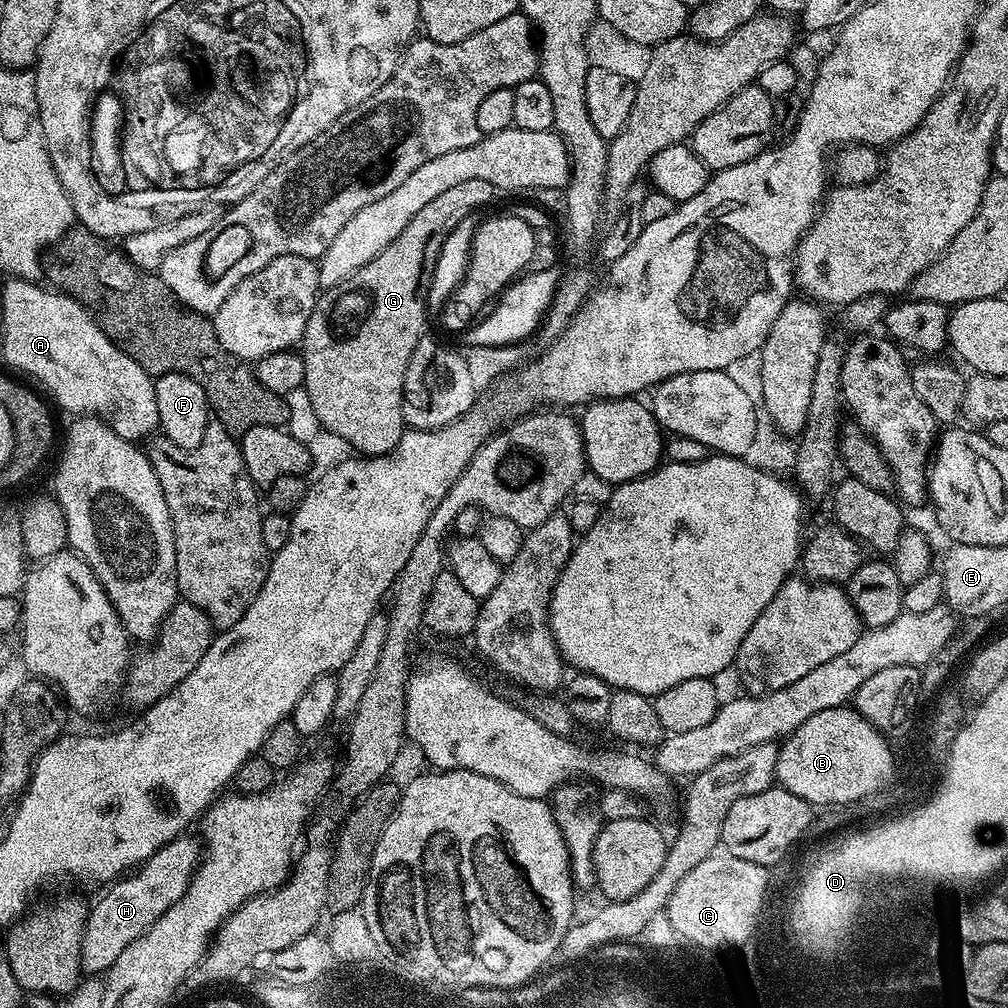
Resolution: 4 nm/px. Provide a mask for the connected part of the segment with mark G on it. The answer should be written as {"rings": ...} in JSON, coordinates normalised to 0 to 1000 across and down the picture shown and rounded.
{"rings":[[[474,177],[458,181],[447,188],[441,188],[439,192],[435,192],[435,196],[430,196],[424,204],[419,204],[418,210],[404,222],[403,228],[399,228],[399,232],[395,232],[395,236],[391,236],[391,240],[387,240],[387,244],[383,244],[383,248],[379,248],[379,252],[375,252],[375,256],[371,256],[371,260],[363,260],[363,264],[359,264],[359,268],[355,268],[347,276],[335,280],[335,284],[322,286],[314,293],[313,303],[304,319],[304,327],[300,338],[300,352],[302,355],[301,384],[304,387],[304,391],[308,391],[308,399],[312,403],[312,408],[315,410],[315,419],[318,426],[322,430],[330,429],[335,436],[342,437],[345,440],[350,440],[357,447],[354,449],[360,450],[365,454],[384,452],[386,448],[391,446],[391,442],[395,442],[399,431],[403,428],[401,412],[399,411],[403,367],[407,363],[407,351],[411,351],[411,343],[415,343],[415,339],[422,332],[421,312],[423,313],[423,298],[419,293],[419,282],[417,286],[417,273],[421,270],[421,257],[425,257],[425,260],[432,260],[436,255],[437,246],[443,233],[454,224],[454,220],[458,220],[463,214],[472,214],[475,211],[475,206],[482,205],[491,194],[494,194],[494,188],[486,181],[481,181]]]}

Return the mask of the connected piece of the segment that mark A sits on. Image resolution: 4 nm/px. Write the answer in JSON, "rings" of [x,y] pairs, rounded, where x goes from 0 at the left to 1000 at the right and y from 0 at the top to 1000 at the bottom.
{"rings":[[[9,275],[6,282],[2,286],[2,351],[5,357],[12,363],[18,365],[22,369],[32,371],[56,397],[57,401],[70,412],[91,412],[96,416],[102,417],[115,431],[132,438],[142,438],[144,435],[150,434],[152,430],[159,424],[159,416],[157,415],[157,399],[155,398],[155,383],[152,374],[148,373],[145,367],[141,367],[141,363],[137,362],[129,352],[125,352],[108,333],[100,327],[99,322],[87,309],[83,303],[77,301],[71,294],[53,288],[47,285],[40,285],[39,281],[31,278],[22,278],[16,275]]]}

